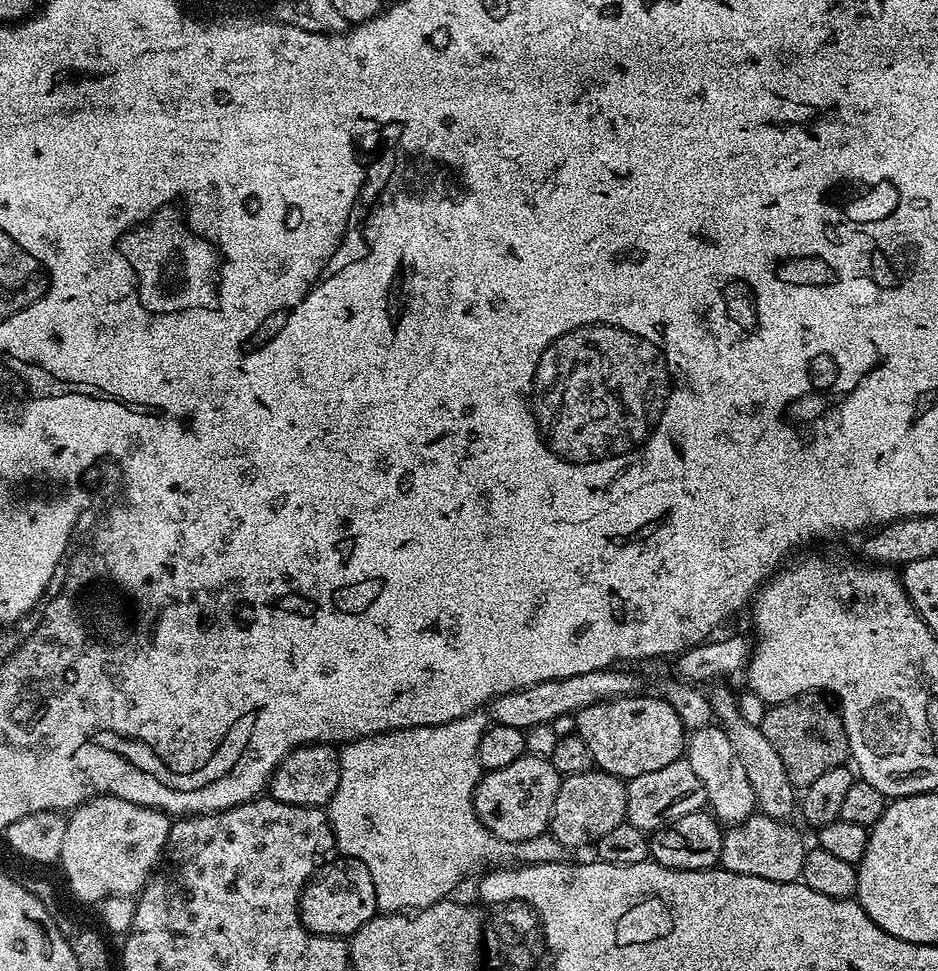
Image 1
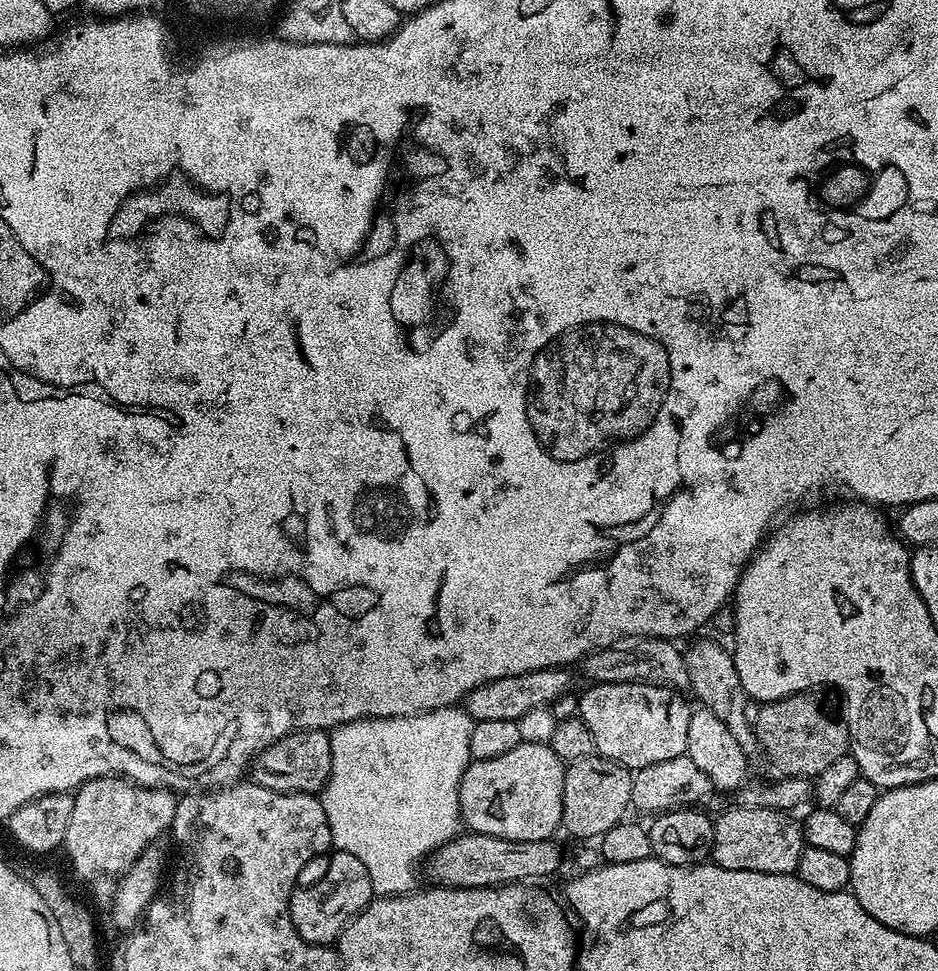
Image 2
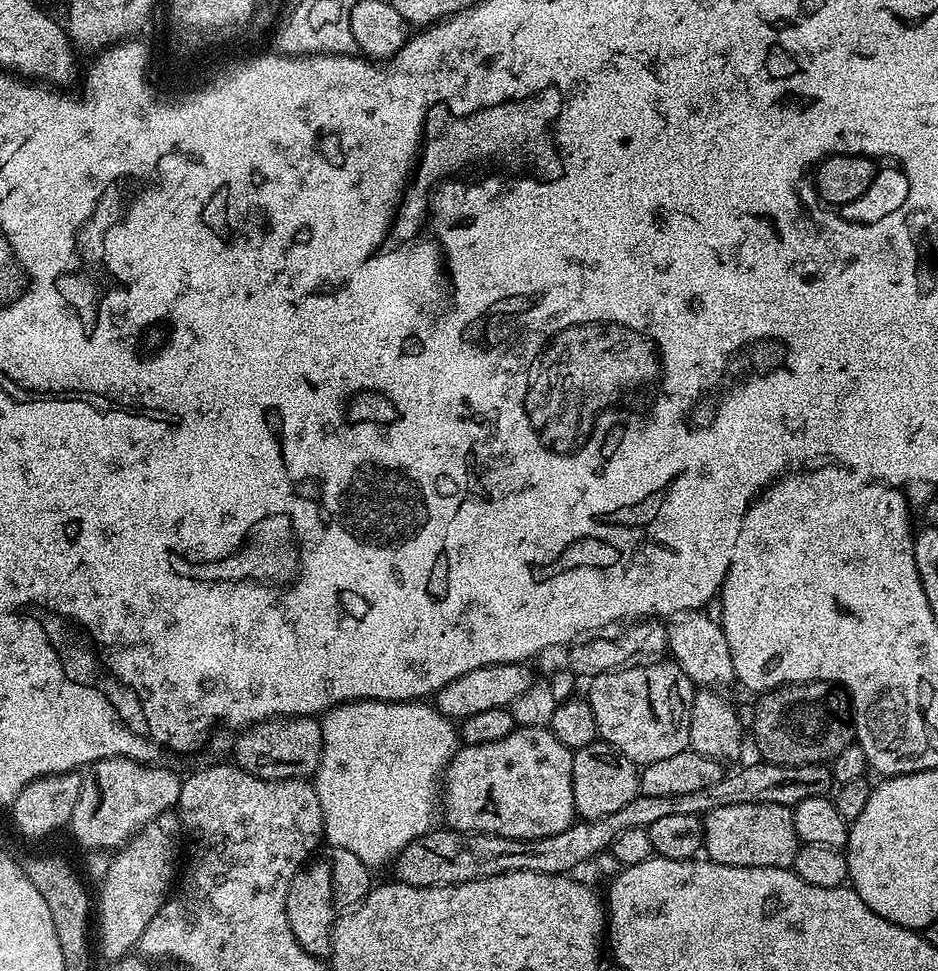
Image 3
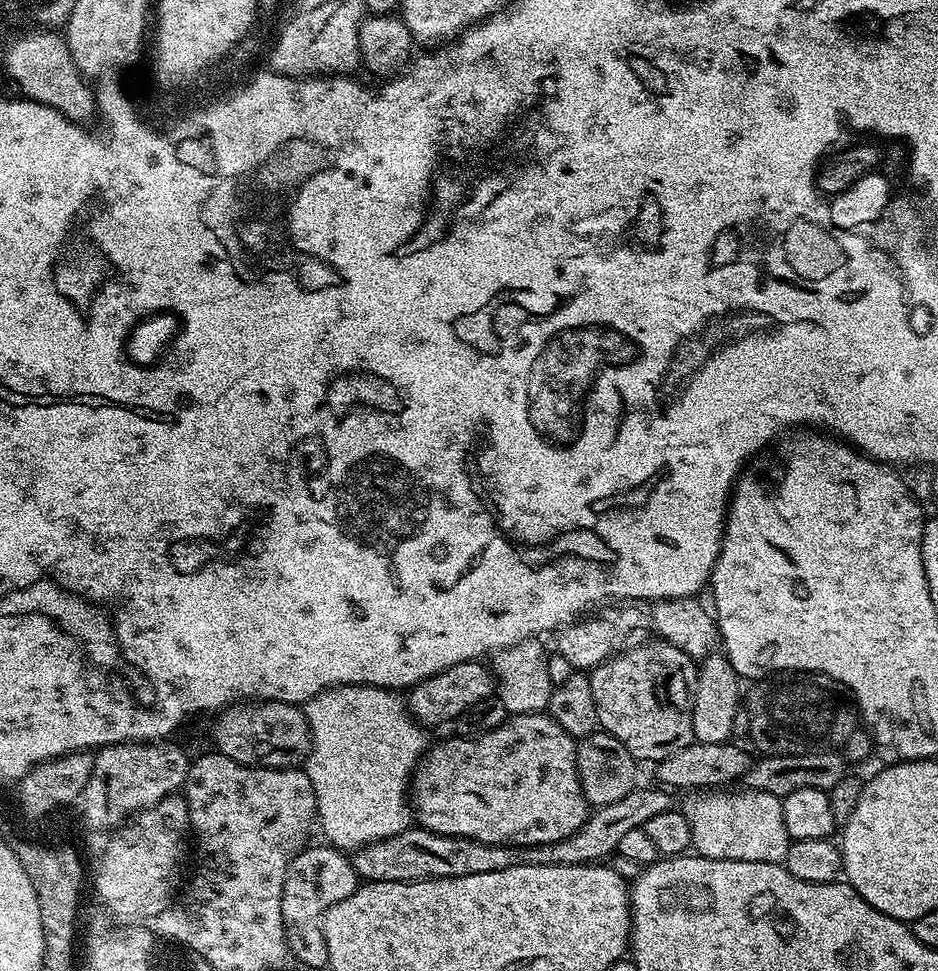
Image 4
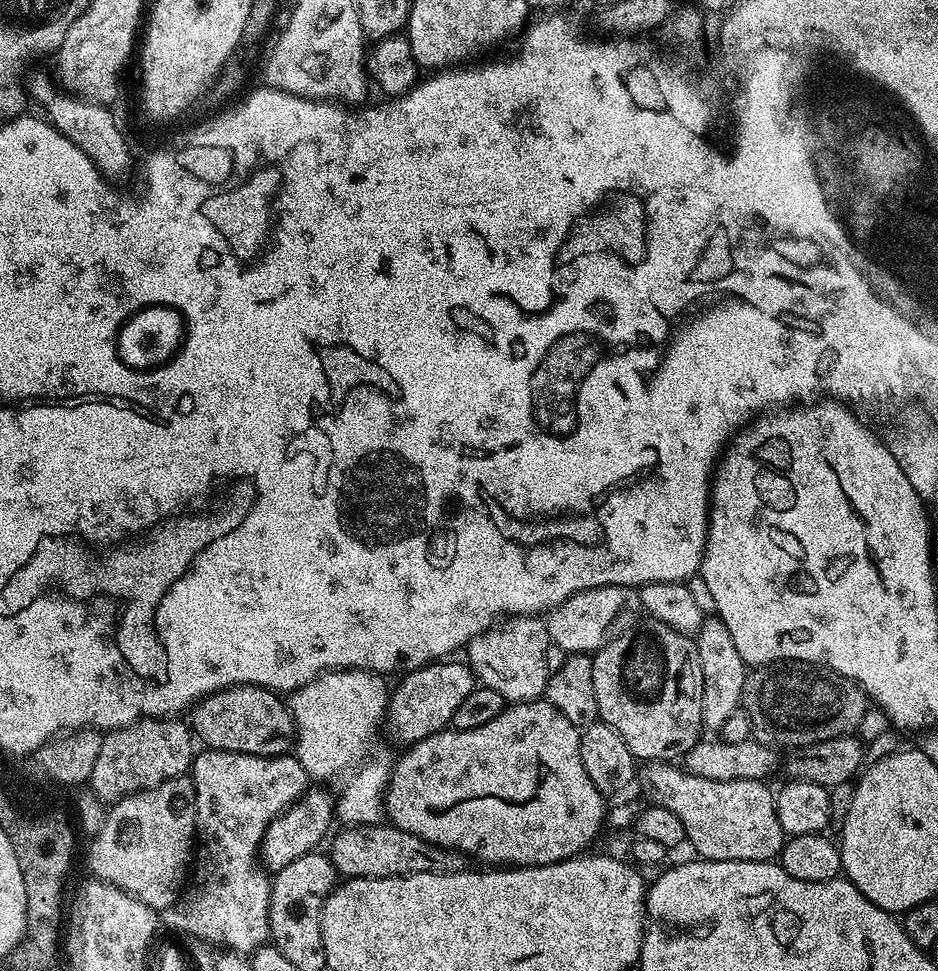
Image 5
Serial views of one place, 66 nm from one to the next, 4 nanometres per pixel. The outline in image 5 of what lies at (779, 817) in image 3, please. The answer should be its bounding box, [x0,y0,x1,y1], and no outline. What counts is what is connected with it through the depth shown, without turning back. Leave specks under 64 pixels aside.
[644,762,786,860]

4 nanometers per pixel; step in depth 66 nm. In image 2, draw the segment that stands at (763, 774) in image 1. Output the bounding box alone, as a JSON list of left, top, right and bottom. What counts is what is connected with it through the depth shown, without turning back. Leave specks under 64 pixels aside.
[683,639,758,758]

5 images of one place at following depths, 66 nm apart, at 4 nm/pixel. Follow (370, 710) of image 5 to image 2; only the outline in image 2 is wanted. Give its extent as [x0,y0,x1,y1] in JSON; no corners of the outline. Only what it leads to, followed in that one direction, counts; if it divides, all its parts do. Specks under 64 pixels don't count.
[319,706,473,896]

